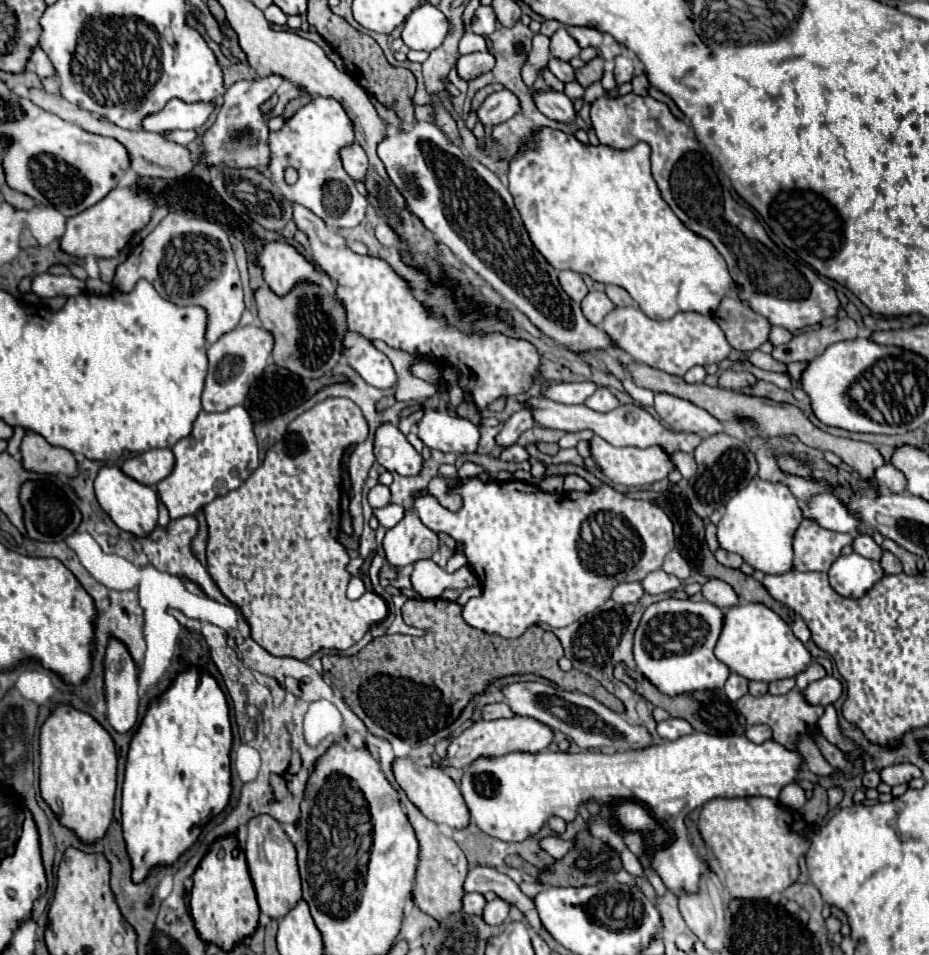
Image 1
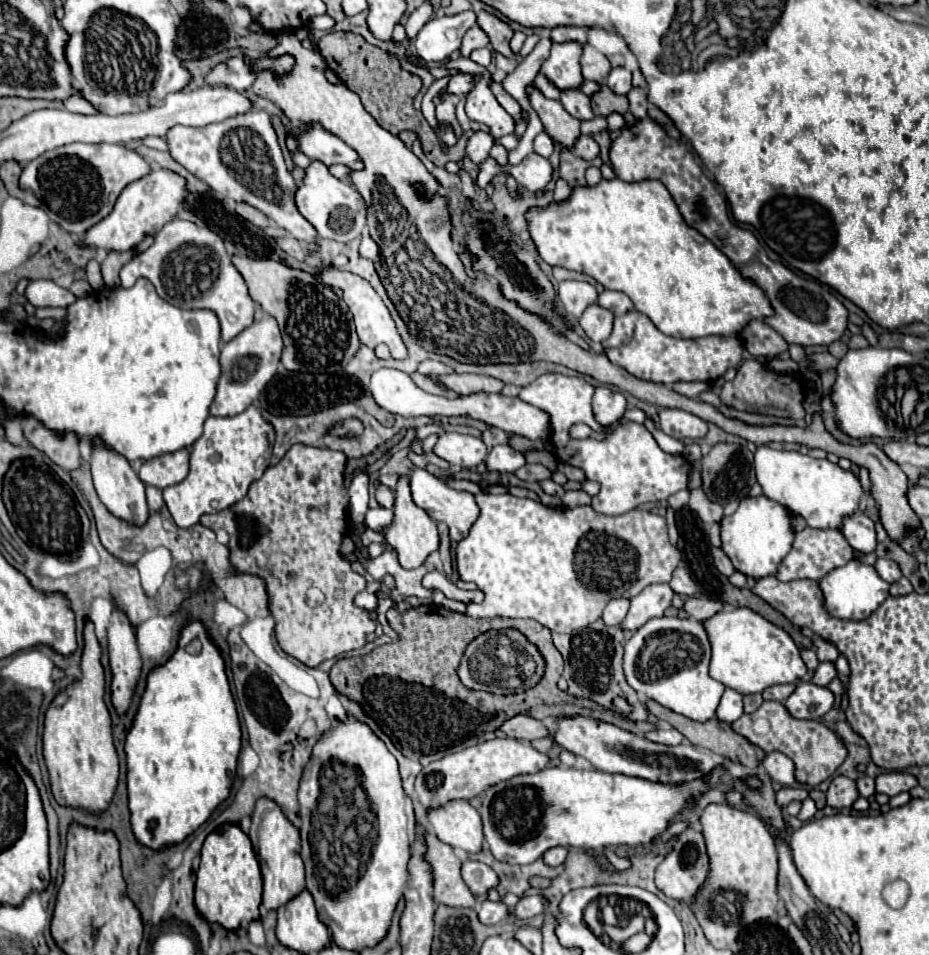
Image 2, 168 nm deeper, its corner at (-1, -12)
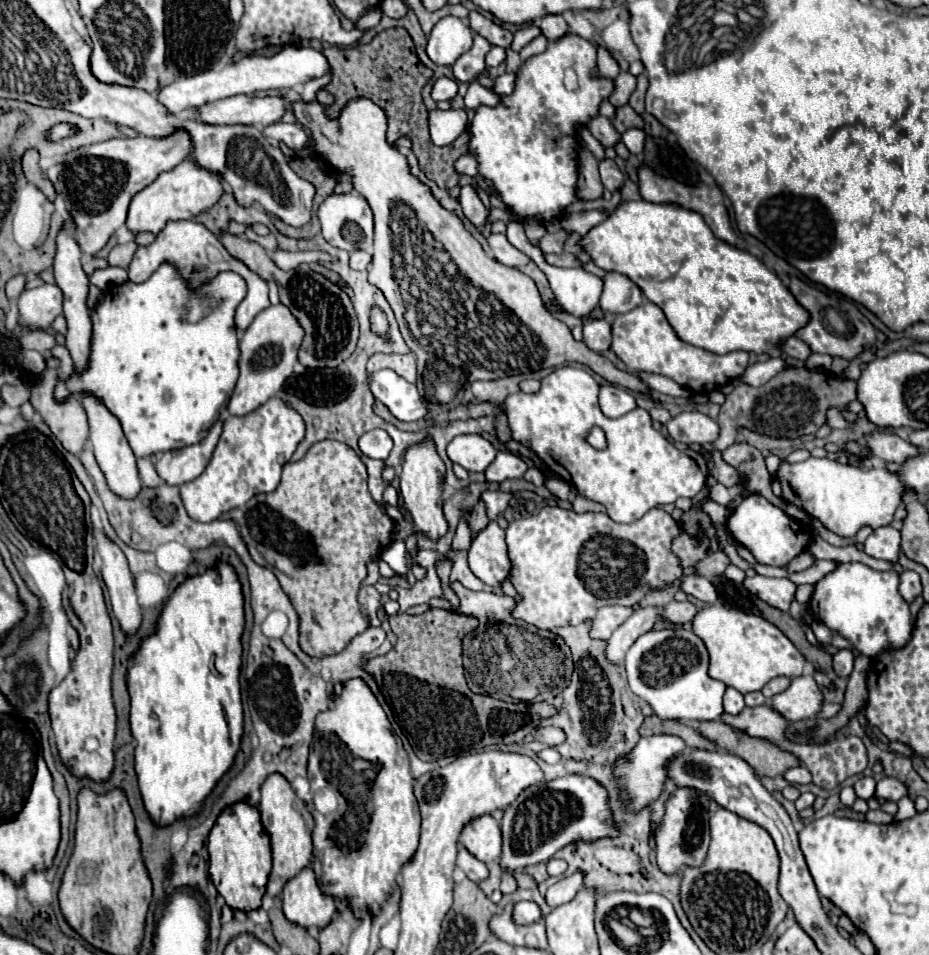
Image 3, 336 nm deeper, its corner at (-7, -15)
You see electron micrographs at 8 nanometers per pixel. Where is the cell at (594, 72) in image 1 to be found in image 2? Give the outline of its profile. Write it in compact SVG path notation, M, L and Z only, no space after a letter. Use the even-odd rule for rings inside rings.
M600 83L600 91L596 91L590 97L590 103L596 115L610 115L612 111L618 111L618 113L628 111L628 99L624 95L616 95L614 91L610 91L606 83Z

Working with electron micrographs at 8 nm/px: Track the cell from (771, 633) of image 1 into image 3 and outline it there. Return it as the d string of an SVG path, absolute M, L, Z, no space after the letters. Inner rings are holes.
M706 606L698 610L692 620L692 632L708 644L708 674L742 694L762 690L762 686L776 676L800 676L806 664L800 650L774 624L760 616L746 614L734 608Z

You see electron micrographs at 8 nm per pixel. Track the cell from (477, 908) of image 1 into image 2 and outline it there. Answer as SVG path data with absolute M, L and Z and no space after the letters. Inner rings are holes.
M482 901L478 905L478 919L484 925L494 925L500 921L508 919L508 907L504 903L492 903L492 901Z

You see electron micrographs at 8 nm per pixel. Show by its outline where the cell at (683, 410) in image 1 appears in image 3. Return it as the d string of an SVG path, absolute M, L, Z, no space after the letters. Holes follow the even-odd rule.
M682 412L666 424L670 436L684 444L710 444L718 438L718 424L702 412Z

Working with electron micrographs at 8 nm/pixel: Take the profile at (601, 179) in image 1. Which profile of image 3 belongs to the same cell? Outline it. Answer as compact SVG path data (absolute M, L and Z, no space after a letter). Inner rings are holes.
M646 200L624 202L582 238L582 246L602 270L614 270L632 278L642 288L644 296L664 310L668 322L684 342L712 354L744 350L780 356L780 342L788 340L810 322L808 310L796 302L788 286L760 258L718 240L700 214L674 204L652 204Z

